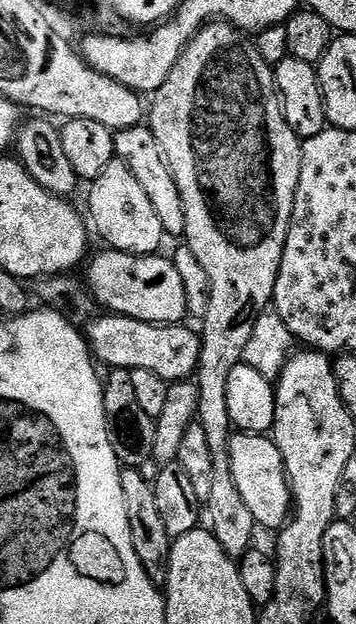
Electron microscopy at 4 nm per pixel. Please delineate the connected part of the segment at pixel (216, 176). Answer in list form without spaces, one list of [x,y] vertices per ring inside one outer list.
[[[208,22],[195,33],[195,37],[184,48],[177,66],[173,66],[169,78],[165,78],[163,85],[154,92],[152,100],[155,101],[152,104],[150,101],[149,104],[149,127],[151,133],[157,138],[157,146],[161,146],[163,156],[173,174],[173,182],[177,182],[177,190],[181,194],[181,206],[185,206],[185,230],[183,231],[185,246],[189,250],[193,250],[193,258],[197,258],[197,262],[201,262],[201,270],[205,270],[207,275],[207,312],[201,317],[201,324],[203,324],[203,330],[201,329],[202,344],[197,369],[199,385],[197,423],[201,426],[201,430],[205,430],[207,441],[209,441],[209,450],[213,452],[213,483],[209,498],[205,501],[205,520],[209,525],[209,531],[217,538],[217,542],[221,542],[221,550],[225,550],[225,554],[230,560],[237,562],[256,543],[257,525],[253,514],[249,511],[249,506],[245,506],[245,501],[241,498],[241,490],[237,490],[237,482],[233,482],[233,474],[229,466],[229,446],[233,429],[229,418],[226,384],[229,383],[229,373],[232,372],[233,366],[243,363],[245,346],[249,346],[249,338],[253,338],[253,326],[257,322],[257,318],[261,313],[268,311],[269,305],[275,299],[275,283],[291,225],[297,182],[301,178],[303,145],[299,136],[293,134],[293,130],[289,130],[289,122],[285,122],[283,108],[279,105],[279,92],[275,89],[274,71],[267,65],[265,58],[261,58],[261,54],[257,54],[254,43],[238,28],[234,28],[232,24],[226,22]]]

